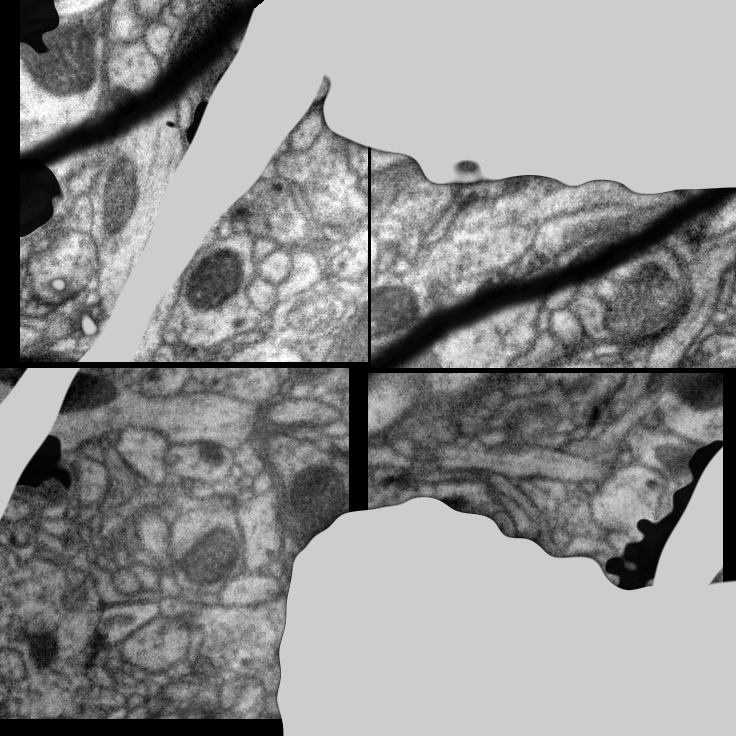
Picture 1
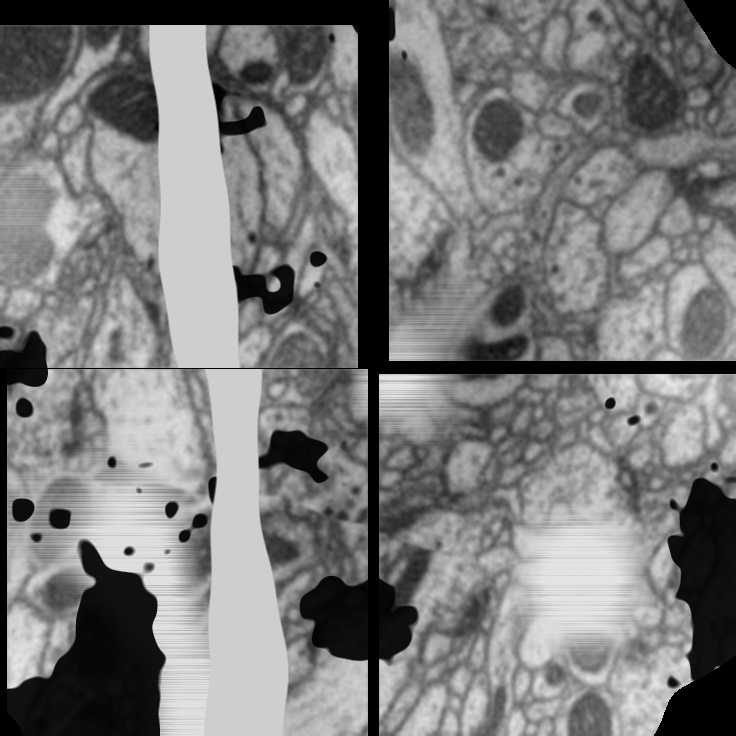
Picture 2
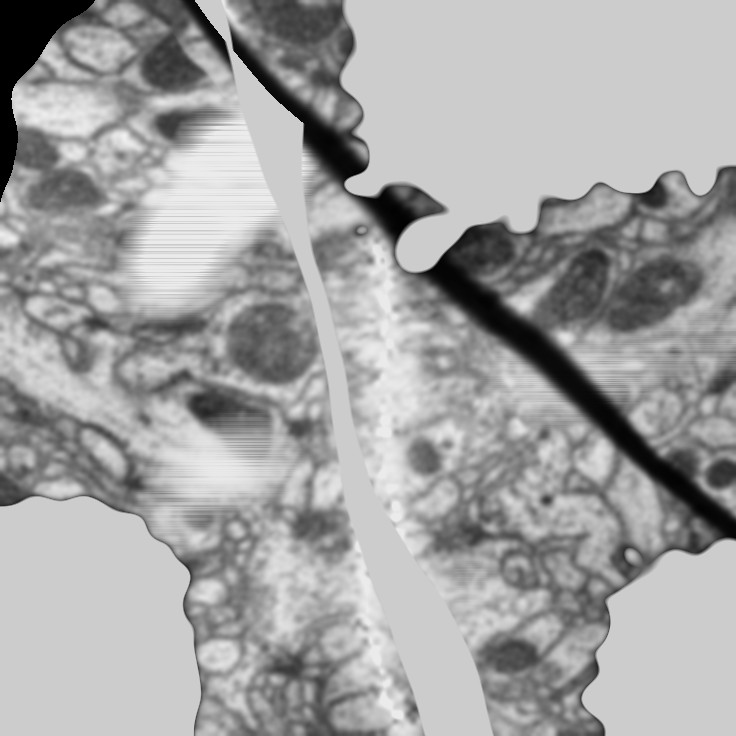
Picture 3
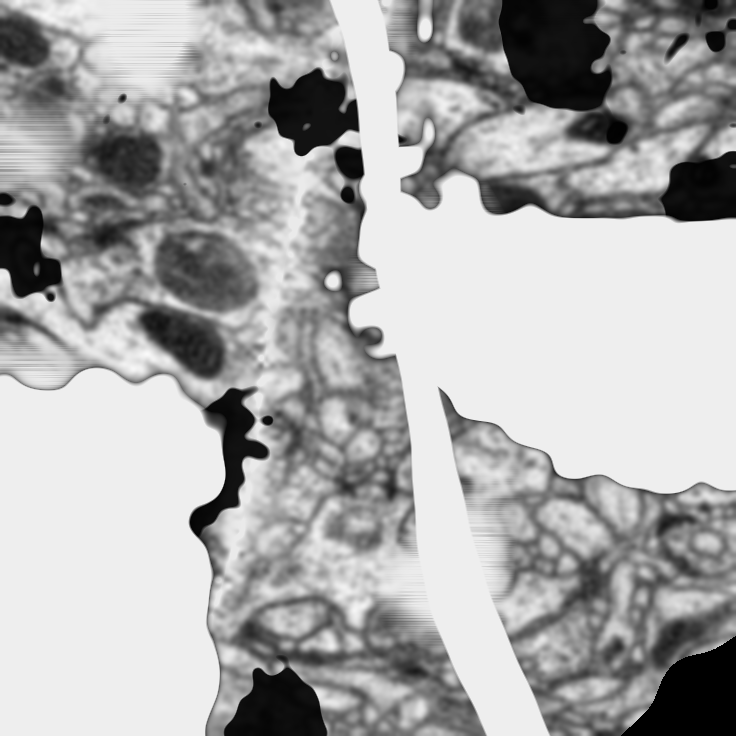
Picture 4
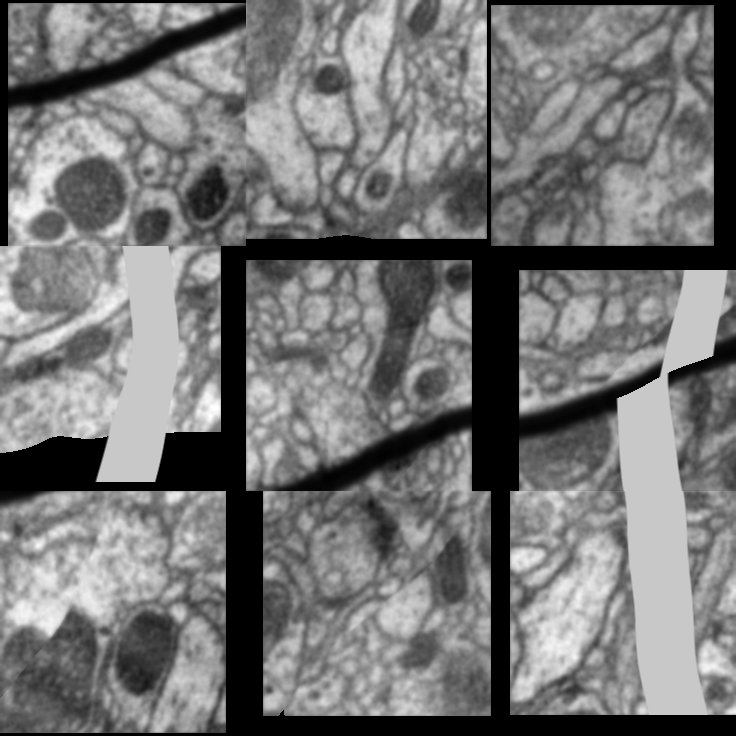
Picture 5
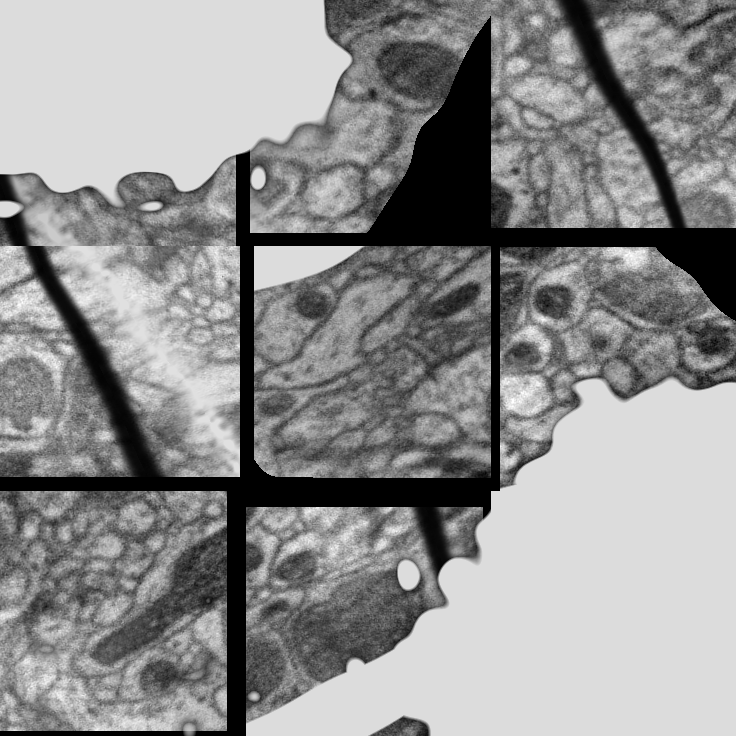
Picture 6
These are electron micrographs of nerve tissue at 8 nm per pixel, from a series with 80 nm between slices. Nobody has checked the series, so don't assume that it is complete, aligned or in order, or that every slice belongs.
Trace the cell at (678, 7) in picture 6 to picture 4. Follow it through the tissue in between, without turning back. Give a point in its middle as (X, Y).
(298, 621)

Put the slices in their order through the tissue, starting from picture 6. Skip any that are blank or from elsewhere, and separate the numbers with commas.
6, 5, 4, 3, 2, 1

